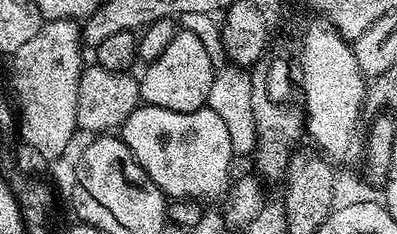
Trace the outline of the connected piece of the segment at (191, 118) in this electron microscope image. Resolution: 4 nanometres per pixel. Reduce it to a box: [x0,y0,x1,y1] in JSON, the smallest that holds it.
[122,103,233,198]

